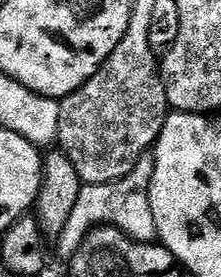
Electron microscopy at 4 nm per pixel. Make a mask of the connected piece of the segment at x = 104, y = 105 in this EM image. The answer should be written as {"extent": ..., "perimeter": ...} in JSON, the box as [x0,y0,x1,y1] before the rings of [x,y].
{"extent":[56,18,170,184],"perimeter":[[[133,18],[130,26],[126,26],[122,42],[118,42],[107,62],[77,92],[60,101],[56,135],[58,148],[66,154],[66,158],[70,158],[70,162],[74,162],[74,170],[78,170],[84,184],[112,184],[130,174],[141,156],[155,145],[164,120],[170,115],[164,79],[160,76],[157,53],[150,46],[149,32],[147,18]]]}

